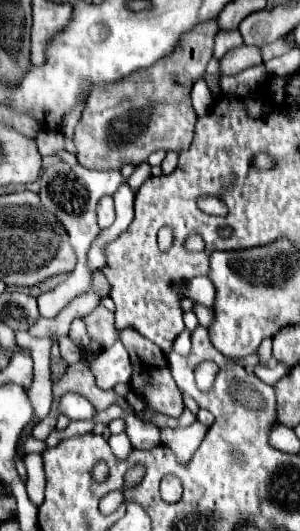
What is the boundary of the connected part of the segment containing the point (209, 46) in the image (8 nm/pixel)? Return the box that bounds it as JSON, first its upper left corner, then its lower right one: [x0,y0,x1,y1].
[74,17,218,169]

